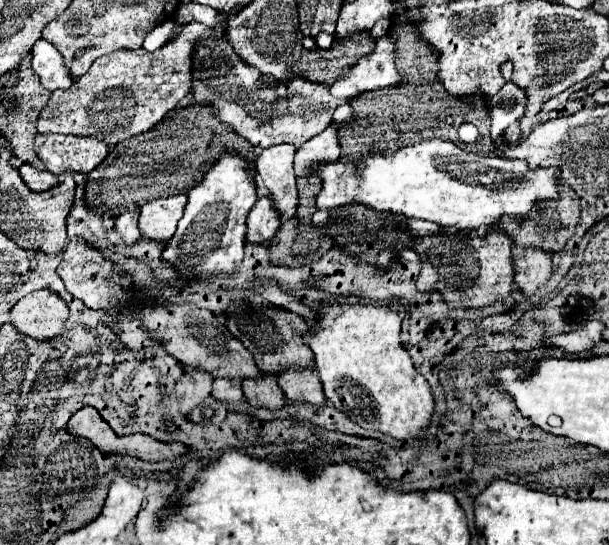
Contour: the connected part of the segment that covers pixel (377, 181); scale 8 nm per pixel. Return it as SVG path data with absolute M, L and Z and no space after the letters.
M442 138L422 140L388 154L368 154L358 162L322 164L314 174L322 180L322 190L316 196L318 208L362 204L378 212L422 218L470 234L482 226L492 226L504 214L526 216L532 204L542 198L558 198L556 170L528 170L524 160L464 154L462 148Z

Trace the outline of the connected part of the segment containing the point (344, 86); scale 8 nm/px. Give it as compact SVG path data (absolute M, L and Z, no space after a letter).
M388 36L378 38L374 50L360 58L360 62L356 62L356 66L352 66L350 72L340 76L332 84L330 92L336 98L356 98L362 92L378 90L384 86L400 86L402 76L396 68L394 52L396 52L394 40L390 40Z

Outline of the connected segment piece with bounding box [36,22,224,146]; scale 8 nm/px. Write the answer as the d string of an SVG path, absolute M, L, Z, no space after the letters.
M190 22L184 26L182 34L158 48L156 52L148 52L144 48L138 50L116 50L112 54L100 56L90 70L80 76L68 90L54 90L48 104L38 116L36 130L42 134L76 134L76 136L92 136L100 142L114 146L118 142L124 142L126 138L132 138L136 134L148 132L152 126L156 126L162 118L166 118L182 98L188 96L188 86L192 84L192 46L206 36L220 36L224 32L224 26L208 28L200 22Z

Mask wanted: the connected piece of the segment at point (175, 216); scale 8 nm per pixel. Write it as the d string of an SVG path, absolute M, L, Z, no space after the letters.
M176 194L168 198L158 198L142 206L140 214L140 232L158 242L168 242L174 232L176 224L184 214L186 194Z

